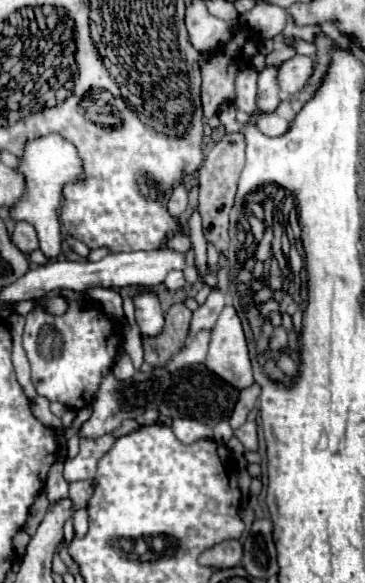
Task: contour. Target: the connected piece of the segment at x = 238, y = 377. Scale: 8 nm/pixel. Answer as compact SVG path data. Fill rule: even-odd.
M232 305L224 307L214 329L210 331L206 367L236 389L244 389L254 383L246 337Z

